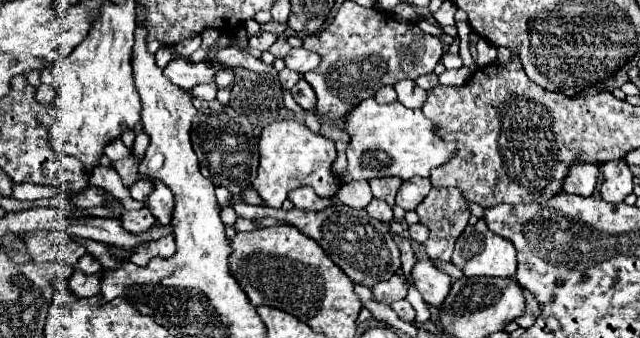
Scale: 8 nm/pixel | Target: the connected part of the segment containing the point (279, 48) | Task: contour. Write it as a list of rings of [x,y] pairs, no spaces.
[[[278,37],[278,41],[276,41],[268,51],[270,51],[274,57],[286,57],[286,55],[290,53],[290,49],[292,49],[292,47],[288,45],[288,41],[286,41],[284,37]]]

